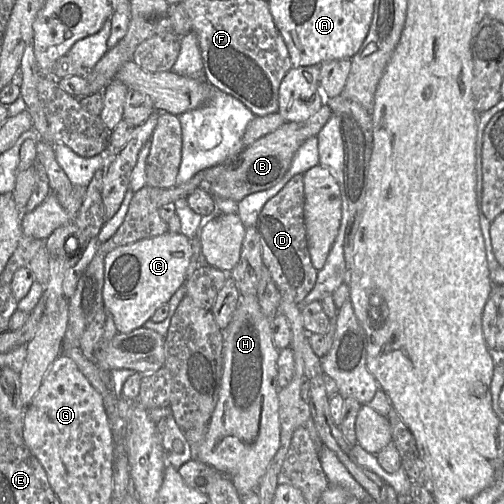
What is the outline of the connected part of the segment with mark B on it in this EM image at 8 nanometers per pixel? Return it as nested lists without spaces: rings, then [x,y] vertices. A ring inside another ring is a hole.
[[[329,106],[322,107],[309,119],[302,122],[285,122],[275,131],[261,137],[245,147],[236,157],[228,161],[226,171],[207,190],[212,196],[241,201],[249,194],[267,190],[277,184],[289,170],[300,146],[310,137],[317,136],[333,112]]]

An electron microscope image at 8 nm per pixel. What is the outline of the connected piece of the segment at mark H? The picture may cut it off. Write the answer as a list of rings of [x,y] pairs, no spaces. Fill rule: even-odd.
[[[239,293],[239,298],[238,298],[238,301],[237,301],[236,309],[235,309],[235,311],[232,315],[232,318],[231,318],[229,324],[227,325],[227,327],[222,331],[223,331],[223,370],[222,370],[221,387],[220,387],[220,391],[219,391],[219,397],[218,397],[218,401],[217,401],[217,404],[215,406],[215,409],[212,413],[211,419],[208,423],[208,426],[207,426],[207,429],[206,429],[206,432],[205,432],[205,436],[204,436],[204,440],[203,440],[201,446],[198,448],[197,459],[192,459],[192,460],[199,460],[199,461],[201,461],[201,462],[203,462],[207,465],[210,465],[210,466],[216,468],[220,472],[226,473],[230,477],[237,493],[239,494],[239,496],[242,497],[244,495],[249,494],[252,491],[256,491],[256,493],[257,493],[257,488],[258,488],[258,485],[260,483],[260,480],[261,480],[262,476],[265,474],[266,469],[267,469],[270,461],[272,460],[272,458],[274,457],[275,453],[277,452],[277,450],[279,448],[279,444],[280,444],[280,421],[279,421],[279,398],[278,398],[279,388],[278,388],[278,383],[277,383],[277,374],[278,374],[277,361],[278,361],[280,350],[277,349],[277,347],[275,346],[275,344],[273,342],[272,329],[271,329],[271,319],[269,319],[268,317],[266,317],[263,314],[263,312],[260,308],[259,302],[258,302],[257,295],[241,295]]]

